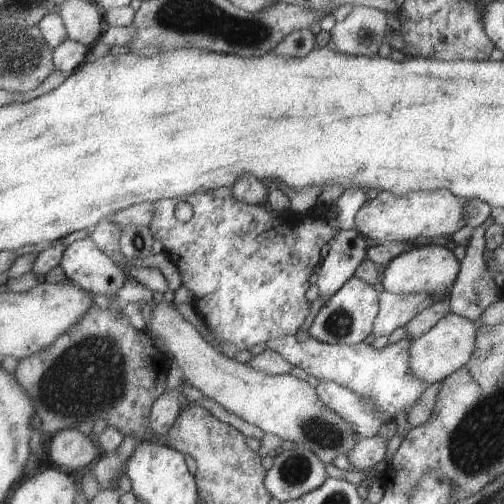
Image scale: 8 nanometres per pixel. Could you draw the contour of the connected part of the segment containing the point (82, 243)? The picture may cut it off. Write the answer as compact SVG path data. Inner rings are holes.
M90 234L68 246L62 265L70 280L91 294L117 293L128 279L122 267L100 250Z

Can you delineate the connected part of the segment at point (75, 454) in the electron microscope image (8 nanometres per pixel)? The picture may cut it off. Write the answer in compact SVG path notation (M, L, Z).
M77 428L58 432L49 441L47 454L64 468L72 468L74 473L81 474L88 469L90 462L98 456L98 448Z

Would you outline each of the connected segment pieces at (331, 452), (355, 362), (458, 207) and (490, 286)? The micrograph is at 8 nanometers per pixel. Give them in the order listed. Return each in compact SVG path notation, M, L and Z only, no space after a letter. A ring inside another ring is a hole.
M169 296L151 308L150 319L145 325L152 335L163 342L192 386L242 420L256 424L264 433L271 432L283 440L302 443L325 463L332 462L339 454L347 455L360 440L353 426L328 408L307 381L290 373L269 375L224 355L182 316Z
M406 334L398 342L387 344L378 350L364 341L355 345L329 345L312 336L306 341L298 342L296 335L284 335L273 338L264 345L319 381L334 381L373 401L375 408L381 413L383 426L386 426L395 422L398 414L405 414L407 418L412 406L429 387L426 381L417 378L412 369L409 369L409 350L413 340L414 338Z
M451 190L418 191L396 196L391 192L380 191L374 199L368 199L356 213L355 228L370 243L408 241L410 238L434 238L443 236L451 239L454 232L466 226L464 209L467 200L457 197Z
M483 224L474 229L470 245L467 246L466 249L465 258L461 261L459 275L449 294L450 312L478 322L480 316L482 316L482 312L486 310L492 302L496 302L503 297L501 288L496 285L493 274L487 267L487 262L484 259L484 251L487 250L487 246Z

